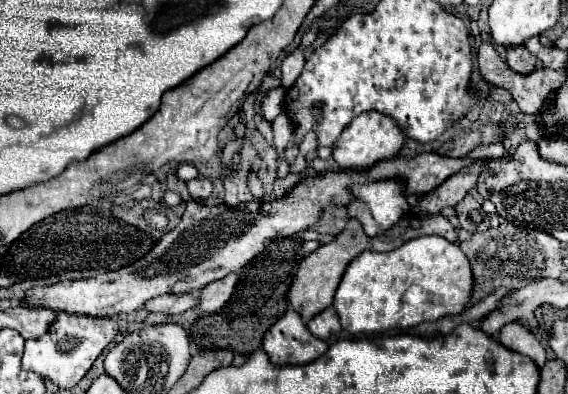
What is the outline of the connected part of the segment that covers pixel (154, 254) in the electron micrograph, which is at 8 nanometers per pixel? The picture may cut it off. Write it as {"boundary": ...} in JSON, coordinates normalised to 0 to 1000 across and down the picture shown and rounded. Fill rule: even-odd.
{"boundary":[[[743,388],[725,404],[683,404],[662,414],[648,434],[599,434],[585,439],[574,434],[570,449],[542,454],[518,475],[500,505],[486,505],[475,515],[475,546],[468,546],[468,515],[433,515],[423,525],[401,520],[356,520],[331,495],[327,464],[313,454],[303,434],[292,449],[292,475],[310,485],[320,510],[327,515],[327,536],[317,566],[296,586],[278,622],[250,657],[236,662],[225,678],[208,688],[180,693],[169,708],[137,708],[137,713],[109,713],[99,723],[81,728],[56,728],[42,749],[42,774],[67,774],[92,789],[113,789],[130,799],[155,799],[155,805],[201,805],[208,794],[232,794],[246,784],[261,759],[292,749],[292,744],[342,744],[352,739],[359,723],[398,703],[401,693],[423,688],[433,668],[440,668],[472,612],[486,602],[514,602],[528,581],[549,576],[560,561],[563,530],[570,520],[592,515],[609,520],[616,510],[613,475],[623,464],[665,459],[680,449],[708,449],[715,464],[715,495],[743,495],[771,470],[778,470],[792,444],[810,434],[813,424],[827,424],[835,404],[813,398],[778,398],[771,388]]]}

